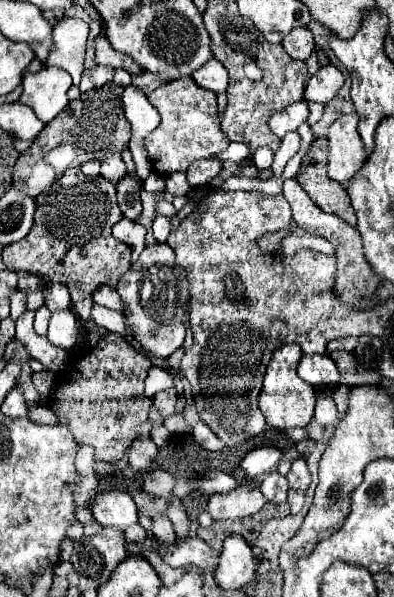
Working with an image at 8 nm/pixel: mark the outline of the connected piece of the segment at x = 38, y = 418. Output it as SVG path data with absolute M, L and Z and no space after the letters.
M36 406L36 408L32 408L30 410L30 414L28 414L28 418L34 422L34 424L56 424L58 420L56 420L56 416L54 416L54 412L52 410L48 410L46 406Z

